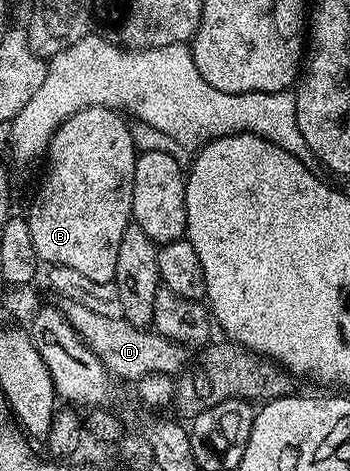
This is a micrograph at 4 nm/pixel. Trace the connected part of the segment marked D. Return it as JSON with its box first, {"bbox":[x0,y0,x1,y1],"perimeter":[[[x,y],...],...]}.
{"bbox":[60,299,188,381],"perimeter":[[[62,299],[60,303],[62,316],[76,329],[76,333],[100,357],[105,369],[115,379],[137,381],[149,374],[160,373],[177,376],[188,363],[187,348],[176,341],[159,335],[153,329],[137,327],[122,317],[103,317],[93,309],[87,309],[76,301]]]}

